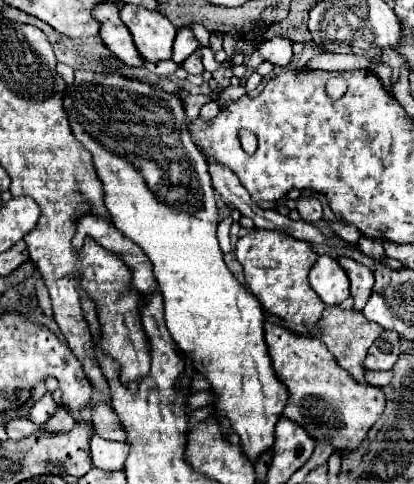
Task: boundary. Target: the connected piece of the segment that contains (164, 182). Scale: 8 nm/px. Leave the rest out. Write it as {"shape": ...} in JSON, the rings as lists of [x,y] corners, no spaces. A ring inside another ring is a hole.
{"shape":[[[78,70],[74,84],[66,88],[64,108],[74,138],[82,142],[94,158],[94,168],[104,188],[104,204],[112,222],[136,242],[154,264],[154,278],[164,298],[164,320],[174,342],[210,382],[216,412],[230,420],[232,430],[240,436],[242,454],[256,464],[256,456],[270,452],[274,446],[274,428],[288,402],[288,390],[276,376],[266,350],[262,304],[232,276],[222,260],[222,250],[216,240],[218,208],[212,180],[206,160],[196,144],[192,144],[188,126],[184,124],[182,102],[140,80]],[[176,186],[182,186],[184,192],[176,192]]]}

